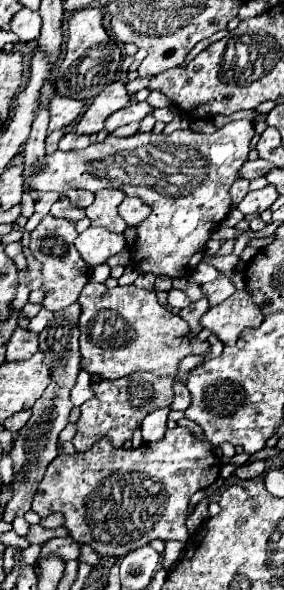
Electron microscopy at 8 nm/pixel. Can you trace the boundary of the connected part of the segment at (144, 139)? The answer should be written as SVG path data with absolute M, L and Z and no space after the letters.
M251 120L229 122L213 134L197 134L193 130L177 130L173 134L139 132L129 138L109 134L103 142L95 142L85 150L57 150L53 156L43 156L33 166L27 184L39 192L119 188L127 196L139 196L153 212L137 226L133 256L137 268L155 276L189 278L203 258L211 232L231 208L229 188L239 178L253 136L255 126Z

